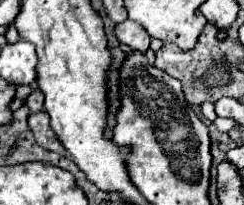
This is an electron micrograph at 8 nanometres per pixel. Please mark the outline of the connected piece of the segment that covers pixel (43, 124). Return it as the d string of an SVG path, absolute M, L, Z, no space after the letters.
M46 111L32 113L30 119L28 119L28 123L30 123L30 129L34 133L34 139L36 139L36 143L40 147L46 147L48 151L54 151L54 153L58 153L62 157L68 157L68 151L62 147L62 143L58 141L56 133L50 127L50 117L46 115Z

